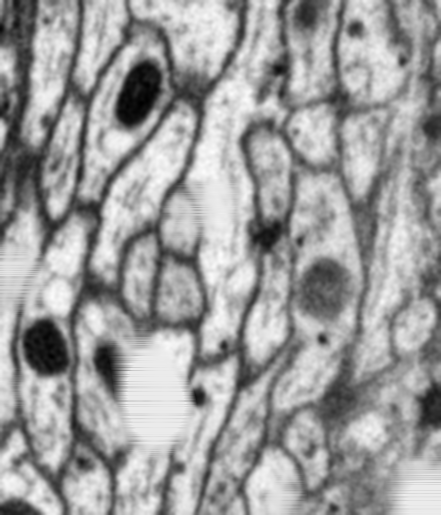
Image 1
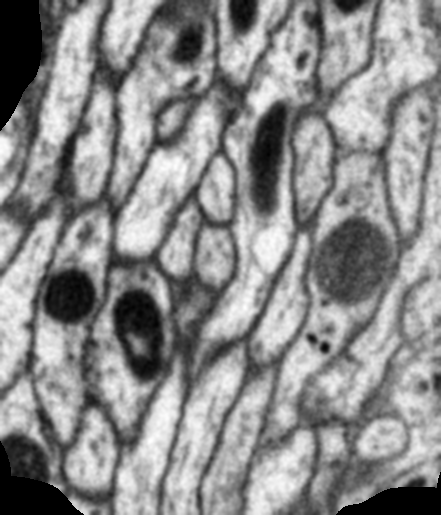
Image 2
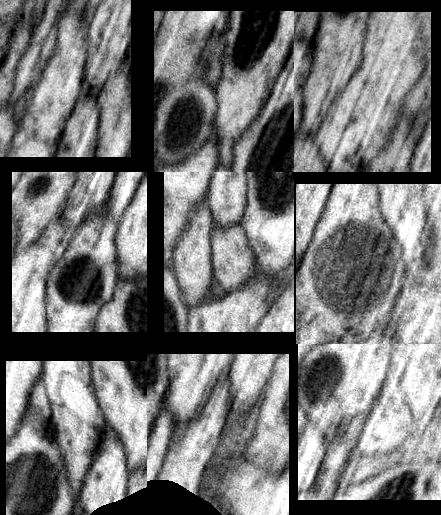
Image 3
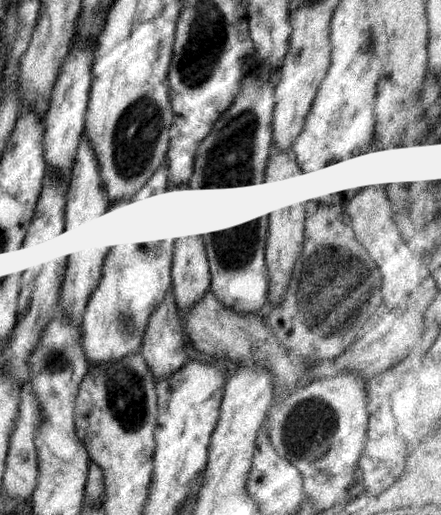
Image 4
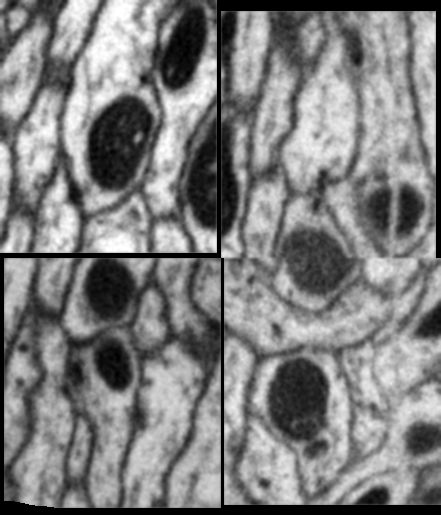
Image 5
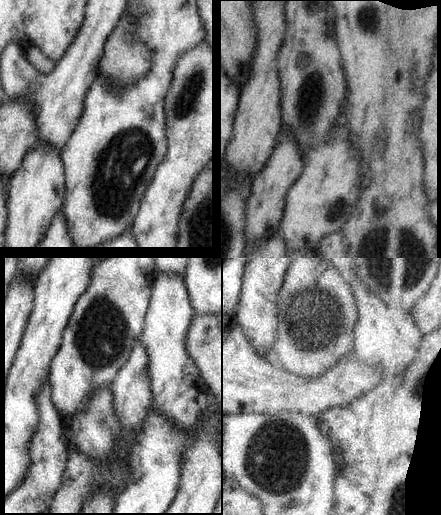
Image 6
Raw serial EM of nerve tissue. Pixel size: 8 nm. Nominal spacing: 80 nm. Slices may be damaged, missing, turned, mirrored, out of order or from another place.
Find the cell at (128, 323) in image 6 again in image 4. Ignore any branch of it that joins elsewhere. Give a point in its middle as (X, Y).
(134, 281)

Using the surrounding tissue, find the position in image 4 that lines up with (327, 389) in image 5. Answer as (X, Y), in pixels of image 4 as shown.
(341, 424)

